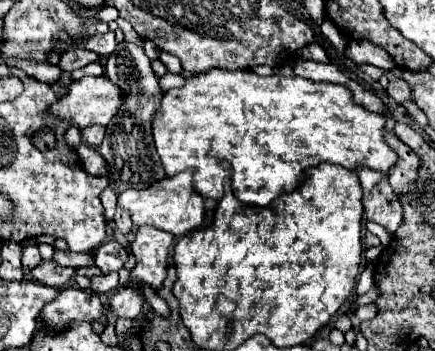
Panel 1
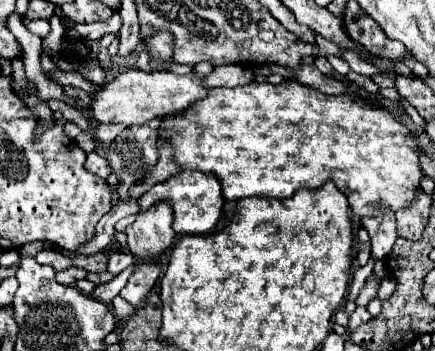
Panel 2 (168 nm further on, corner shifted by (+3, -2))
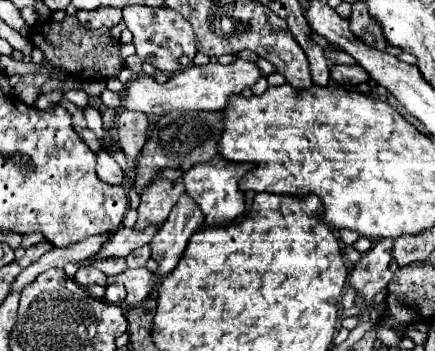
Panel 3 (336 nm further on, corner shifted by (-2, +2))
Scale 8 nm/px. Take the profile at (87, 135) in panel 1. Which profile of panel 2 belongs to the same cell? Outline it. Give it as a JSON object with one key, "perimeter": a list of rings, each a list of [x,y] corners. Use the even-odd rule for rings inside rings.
{"perimeter":[[[99,124],[97,128],[95,128],[95,138],[97,138],[97,142],[101,144],[101,146],[105,146],[105,144],[109,144],[111,140],[115,140],[115,136],[119,136],[119,132],[123,130],[125,126],[121,126],[121,124]]]}

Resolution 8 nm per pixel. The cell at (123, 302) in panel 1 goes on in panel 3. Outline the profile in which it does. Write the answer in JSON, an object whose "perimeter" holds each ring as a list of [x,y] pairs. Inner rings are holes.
{"perimeter":[[[182,194],[178,204],[172,208],[168,220],[162,224],[160,232],[152,240],[152,258],[160,264],[156,272],[156,280],[172,272],[178,264],[188,240],[204,226],[204,214],[200,212],[198,204],[188,196]]]}

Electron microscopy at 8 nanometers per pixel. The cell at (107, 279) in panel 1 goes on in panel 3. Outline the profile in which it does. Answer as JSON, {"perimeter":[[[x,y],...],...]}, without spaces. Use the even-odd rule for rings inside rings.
{"perimeter":[[[116,282],[116,284],[106,286],[106,300],[112,302],[112,304],[122,304],[126,300],[126,288],[124,288],[124,284]]]}

